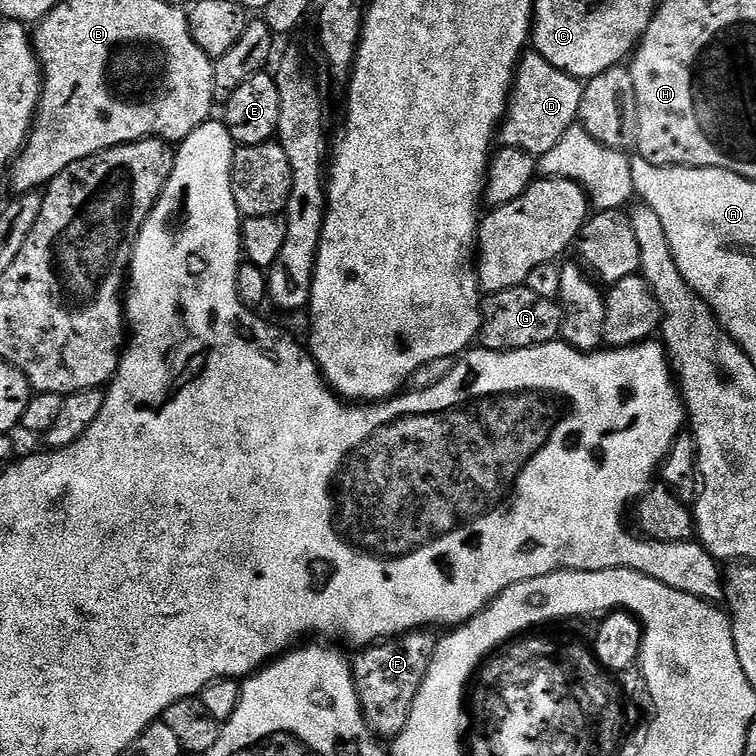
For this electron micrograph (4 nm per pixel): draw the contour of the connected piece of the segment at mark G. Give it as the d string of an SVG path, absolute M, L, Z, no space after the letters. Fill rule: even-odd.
M525 286L491 293L483 301L480 313L479 347L488 348L491 352L513 352L519 348L533 348L539 344L548 344L559 337L563 317L564 313L557 301L542 298L541 295L534 294L532 290Z

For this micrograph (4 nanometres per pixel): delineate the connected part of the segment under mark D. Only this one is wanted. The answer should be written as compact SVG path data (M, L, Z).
M525 51L516 66L512 90L498 129L499 143L505 148L529 152L537 158L546 155L554 150L554 146L558 146L562 134L566 134L566 130L570 130L577 123L583 93L584 84L577 77L546 62L540 52Z

